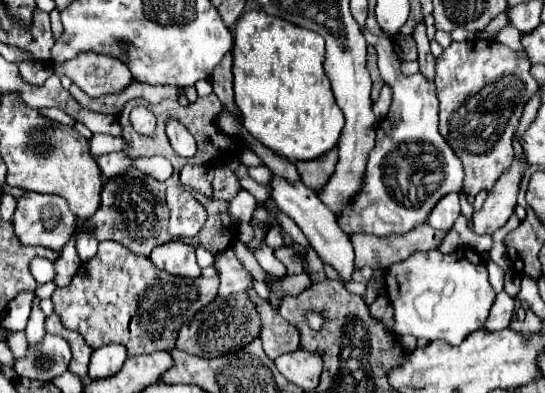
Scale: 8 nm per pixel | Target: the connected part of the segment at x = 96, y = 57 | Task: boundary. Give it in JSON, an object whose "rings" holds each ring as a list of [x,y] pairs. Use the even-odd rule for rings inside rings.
{"rings":[[[81,53],[69,63],[57,65],[57,75],[67,75],[89,97],[103,97],[111,93],[123,93],[131,83],[129,67],[101,53]]]}

